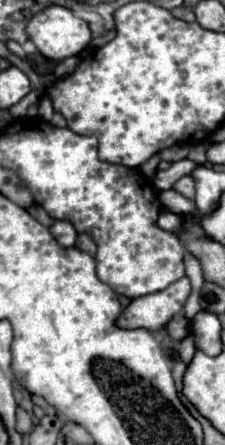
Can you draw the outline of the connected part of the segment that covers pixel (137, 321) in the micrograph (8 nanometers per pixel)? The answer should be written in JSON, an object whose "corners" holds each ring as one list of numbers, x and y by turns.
{"corners":[[185,276,161,292,133,298,117,318,117,326,125,330,145,328,151,334,155,334,161,328,165,328,175,314,183,310,189,294,191,294,191,284,189,278]]}

